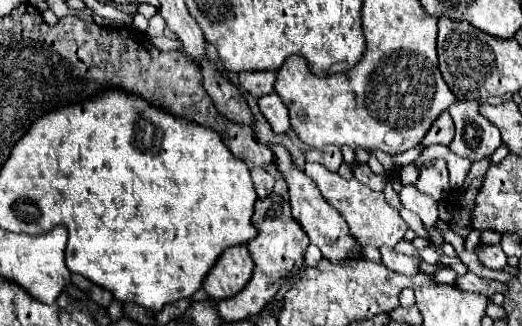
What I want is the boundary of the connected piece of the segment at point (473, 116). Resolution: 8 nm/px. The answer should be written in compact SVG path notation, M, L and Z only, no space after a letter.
M455 102L449 108L449 114L453 116L453 122L455 122L455 138L449 144L449 148L451 148L451 152L455 152L463 158L469 158L471 162L491 156L501 146L501 136L499 136L497 126L491 124L487 118L483 118L477 110L479 110L477 102Z

